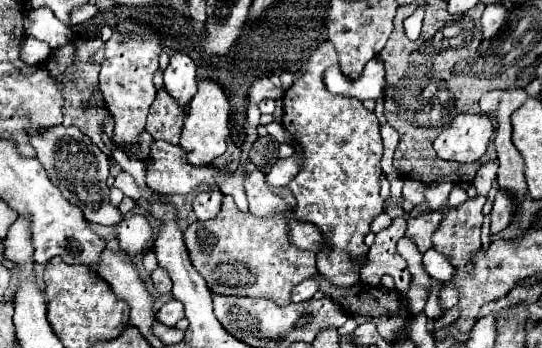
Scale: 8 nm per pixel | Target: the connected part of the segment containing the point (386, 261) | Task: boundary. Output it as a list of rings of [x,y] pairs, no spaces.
[[[395,217],[391,227],[379,231],[375,235],[375,243],[367,253],[367,263],[361,267],[361,281],[379,285],[383,275],[391,275],[395,279],[395,289],[407,293],[411,273],[407,261],[397,253],[397,241],[405,237],[407,223],[403,217]]]

